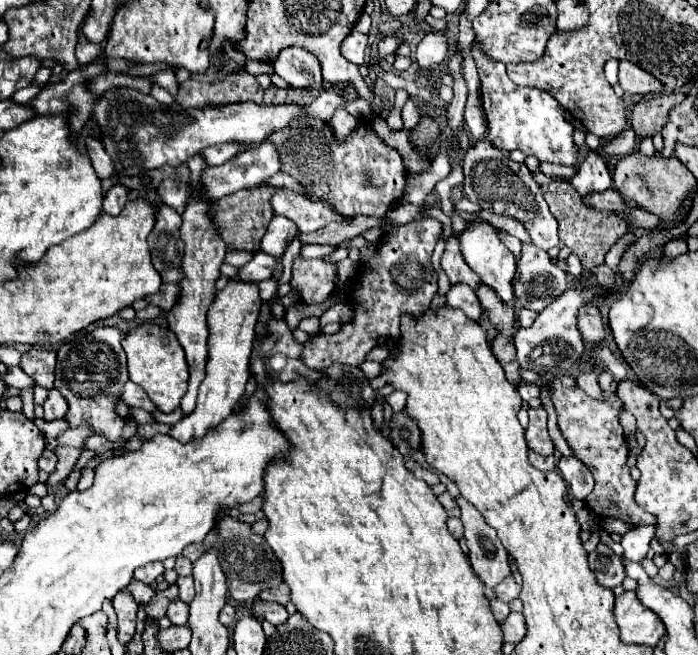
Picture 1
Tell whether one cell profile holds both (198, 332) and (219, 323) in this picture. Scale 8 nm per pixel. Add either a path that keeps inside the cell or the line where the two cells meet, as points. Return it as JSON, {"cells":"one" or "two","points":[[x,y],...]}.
{"cells":"two","points":[[192,412],[197,405],[197,394],[200,385],[206,376],[209,353],[208,339],[210,336],[207,314],[208,309],[216,300],[217,292]]}

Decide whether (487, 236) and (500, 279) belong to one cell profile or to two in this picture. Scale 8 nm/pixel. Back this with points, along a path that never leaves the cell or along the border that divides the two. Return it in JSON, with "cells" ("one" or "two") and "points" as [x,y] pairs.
{"cells":"one","points":[[496,256]]}

